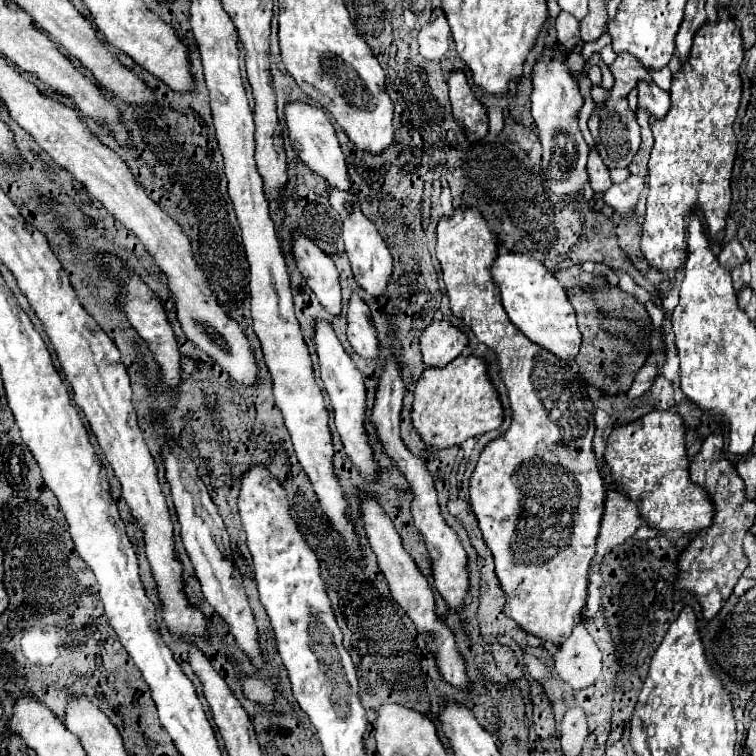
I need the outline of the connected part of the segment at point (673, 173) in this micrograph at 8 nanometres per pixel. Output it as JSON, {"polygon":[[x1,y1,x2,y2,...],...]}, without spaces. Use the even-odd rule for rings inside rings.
{"polygon":[[719,9,719,21,715,25,703,25,693,41,691,55,687,63,673,75,671,93,671,109,665,119,651,119,651,131,655,137,655,147,649,159,649,193,647,193,647,209,643,219,643,235,641,235,641,251,651,267,659,273,677,273,685,267,687,245,685,245,685,227,691,215,703,213,709,241,721,243,725,237,725,217,731,205,731,169,737,151,737,139,733,133,733,121,737,117,737,107,741,101,741,77,739,65,743,61,743,45,739,29,731,23,729,13]]}

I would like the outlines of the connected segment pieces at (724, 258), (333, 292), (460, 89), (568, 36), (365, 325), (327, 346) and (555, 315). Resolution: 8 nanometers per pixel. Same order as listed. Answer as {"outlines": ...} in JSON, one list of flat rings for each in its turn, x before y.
{"outlines":[[[733,239,733,241,729,241,723,249,721,249,721,253,719,253,719,263,727,269,727,271,733,271,735,267,741,267,745,261,747,261,747,253,745,253,745,249,741,247,741,243,737,241,737,239]],[[299,229,291,235,291,249,297,269,305,277,307,285,317,295,319,303,331,315,341,313,341,287,339,273,331,261,311,239,307,239]],[[453,71,447,85,449,85,449,99,451,99,453,117,461,123,461,127,465,129,465,133,469,135,471,141,483,139,487,133,487,127,489,127,487,111,475,99,463,71]],[[561,11,557,21,555,21,555,27,557,27,557,39,559,43,567,49,567,51,575,51,575,53,581,53,581,47,583,47,583,41,581,41,581,35,579,35,579,21]],[[357,293,351,295,347,307,347,339,361,357,373,359,377,355,377,335,371,325,371,313]],[[317,319,313,323,313,343,315,343,317,359,319,359,319,375,321,375,321,381,325,385,325,391,329,395,333,415,335,415,335,427,341,435,345,451,351,457,351,461,357,465,357,469,361,471,363,479,373,481,375,473,377,473,377,463,371,457,371,447,367,443,367,435,365,435,365,429,363,429,363,415,365,415,363,377,361,377,359,369,355,367,355,363,351,361,351,357,345,353,343,345,337,339,337,335,333,331,333,325,329,321]],[[501,253,489,269,495,285,501,291,501,303,513,325,525,333,533,343,555,353,559,359,575,357,581,343,581,333,575,321,575,309,569,303,567,289,555,279,555,275,545,269,529,253]]]}

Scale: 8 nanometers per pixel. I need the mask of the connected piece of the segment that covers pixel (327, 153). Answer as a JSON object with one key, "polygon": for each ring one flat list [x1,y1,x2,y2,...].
{"polygon":[[287,101,285,103,285,125,289,129,289,139,293,145,293,151,299,157,309,157,305,159,309,163,309,169,323,175,329,185,337,187,337,189,349,189,351,183,347,179,347,167,345,167,345,157,339,149,339,141,335,137,333,125,329,123,329,119,325,117,325,113,317,107,311,107,307,103,301,101]]}

